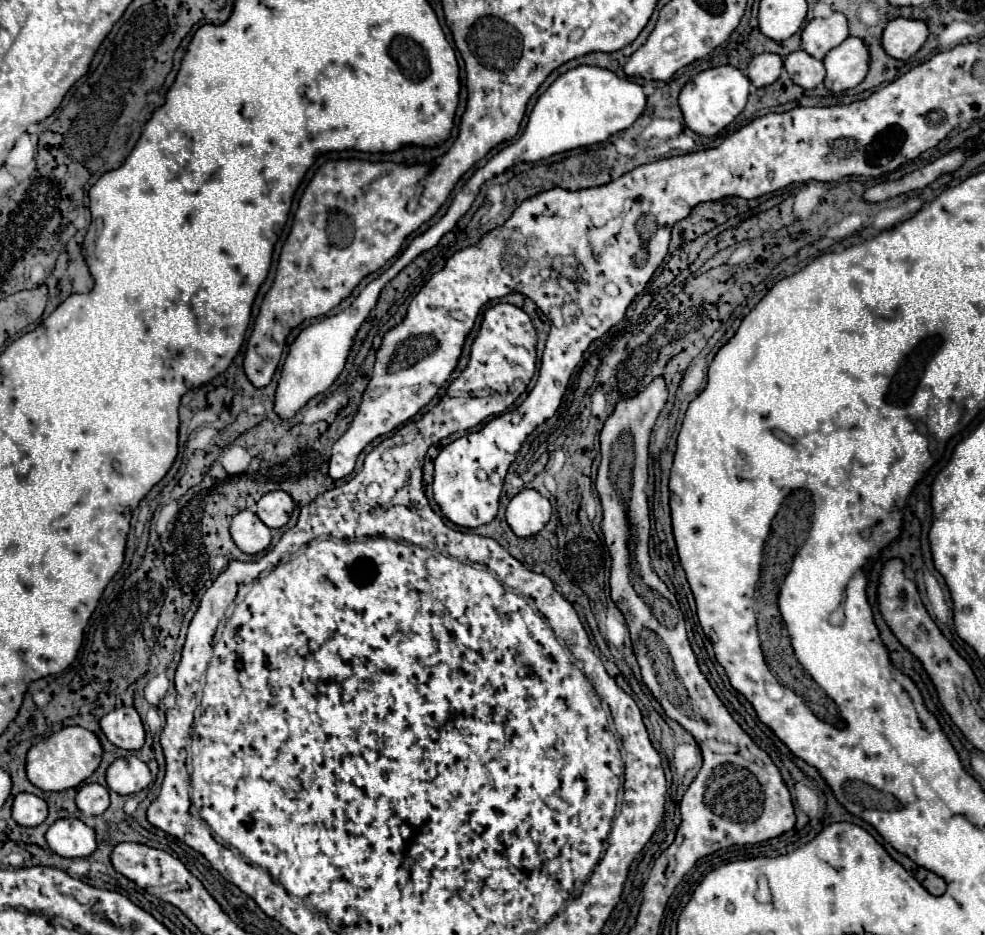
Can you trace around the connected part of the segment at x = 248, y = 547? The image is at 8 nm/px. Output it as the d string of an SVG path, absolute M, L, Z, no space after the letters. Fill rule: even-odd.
M241 511L231 521L231 537L235 545L249 555L261 553L271 543L269 527L251 511Z

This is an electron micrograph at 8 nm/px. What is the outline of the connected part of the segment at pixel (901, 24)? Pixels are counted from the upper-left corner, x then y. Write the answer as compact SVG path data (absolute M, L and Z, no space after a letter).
M897 17L883 31L883 49L895 59L909 59L927 43L927 37L929 27L925 21Z

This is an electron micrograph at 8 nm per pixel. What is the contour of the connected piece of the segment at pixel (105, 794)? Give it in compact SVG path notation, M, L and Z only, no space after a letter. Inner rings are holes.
M89 783L79 789L75 801L85 815L101 815L109 807L109 791L99 783Z

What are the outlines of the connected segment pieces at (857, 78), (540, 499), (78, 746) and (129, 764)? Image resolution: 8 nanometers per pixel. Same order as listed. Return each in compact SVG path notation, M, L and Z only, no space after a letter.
M847 37L839 47L831 49L823 65L827 69L825 87L831 91L847 91L857 87L869 69L869 49L861 37Z
M523 489L509 501L505 517L517 537L531 537L549 523L551 503L539 491Z
M65 727L59 733L43 739L27 753L27 777L43 791L65 791L81 785L87 777L95 773L103 757L103 747L95 733L83 727Z
M135 755L127 759L117 759L107 769L107 785L119 795L133 795L151 783L149 767Z

